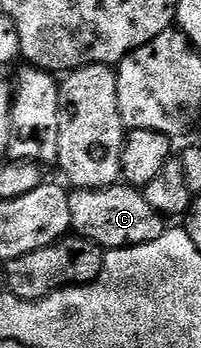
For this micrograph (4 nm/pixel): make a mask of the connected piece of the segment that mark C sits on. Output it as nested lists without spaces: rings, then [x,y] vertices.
[[[124,183],[112,185],[110,189],[70,192],[69,206],[72,232],[86,237],[89,240],[86,242],[105,251],[130,249],[133,245],[151,243],[159,239],[159,235],[163,235],[167,228],[166,218],[156,213],[151,203],[147,203],[144,192]]]

